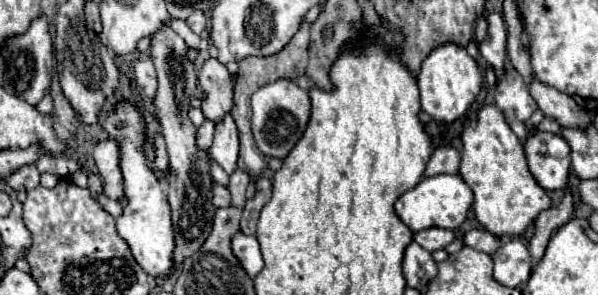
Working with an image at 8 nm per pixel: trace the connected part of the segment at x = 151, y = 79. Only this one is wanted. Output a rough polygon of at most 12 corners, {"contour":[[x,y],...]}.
{"contour":[[150,57],[136,61],[134,77],[138,87],[156,95],[158,87]]}

